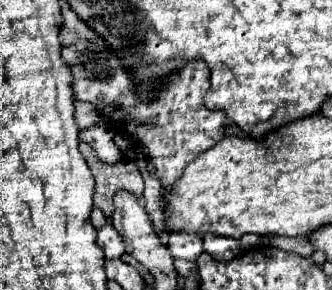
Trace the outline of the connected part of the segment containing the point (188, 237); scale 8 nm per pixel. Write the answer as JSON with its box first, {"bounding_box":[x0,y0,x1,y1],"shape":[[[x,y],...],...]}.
{"bounding_box":[167,232,203,262],"shape":[[[169,232],[167,248],[169,248],[173,258],[183,258],[183,260],[189,260],[189,262],[197,262],[197,258],[203,254],[203,240],[201,240],[199,234]]]}

